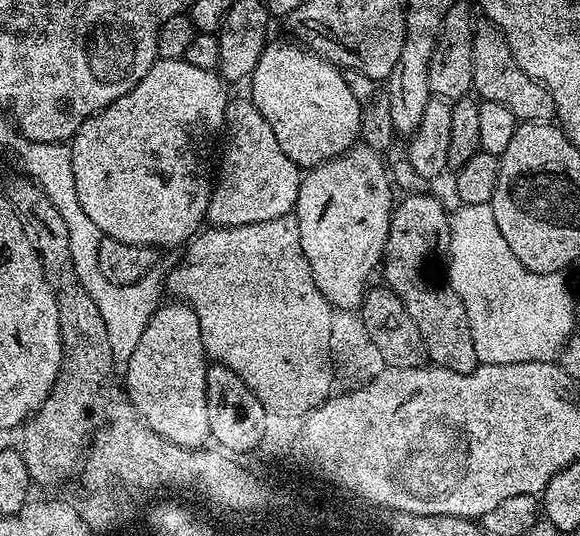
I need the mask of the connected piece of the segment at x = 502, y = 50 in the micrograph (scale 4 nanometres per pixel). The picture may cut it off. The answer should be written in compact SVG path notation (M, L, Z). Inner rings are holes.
M483 21L474 27L472 40L472 80L473 93L481 101L492 104L504 104L512 116L524 122L550 122L555 117L552 96L520 64L516 64L516 56L512 56L512 48L508 48L508 40L496 29L493 22Z

